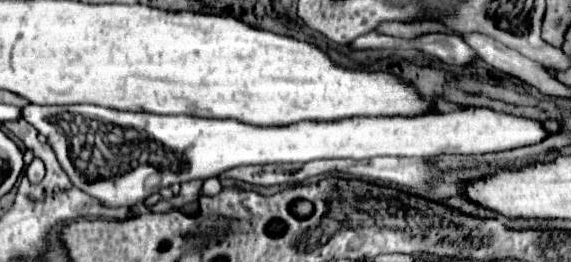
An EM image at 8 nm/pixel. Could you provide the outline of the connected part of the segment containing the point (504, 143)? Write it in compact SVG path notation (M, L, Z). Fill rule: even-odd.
M25 105L21 117L25 121L29 121L41 135L47 137L49 145L53 147L59 165L63 167L63 171L69 175L69 179L73 181L75 187L83 189L85 193L97 197L101 203L111 205L111 207L131 207L137 201L143 201L151 191L157 191L159 187L169 187L173 183L183 183L183 181L191 181L191 179L209 179L209 177L217 177L219 173L231 169L231 167L239 167L239 165L255 165L255 163L297 163L297 161L313 161L313 159L369 159L369 157L381 157L381 155L389 155L389 157L435 157L435 155L443 155L443 153L451 153L451 155L481 155L481 153L497 153L497 151L509 151L509 149L517 149L517 147L527 147L527 145L535 145L541 143L547 137L545 127L539 121L531 121L531 119L523 119L523 117L513 117L513 115L503 115L491 109L457 109L451 113L427 113L423 117L347 117L343 121L299 121L295 125L287 125L287 127L257 127L257 125L247 125L235 119L203 119L203 117L189 117L189 115L153 115L153 113L127 113L127 111L117 111L117 109L107 109L107 107L99 107L99 105L61 105L61 107L41 107L41 105ZM153 173L159 173L161 179L157 181L157 187L151 189L151 183L155 179L149 179Z

